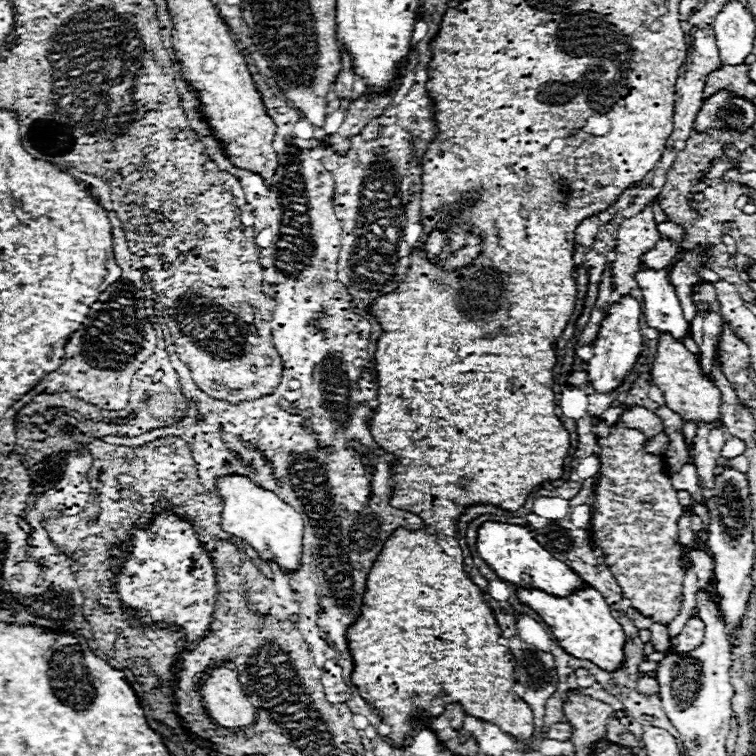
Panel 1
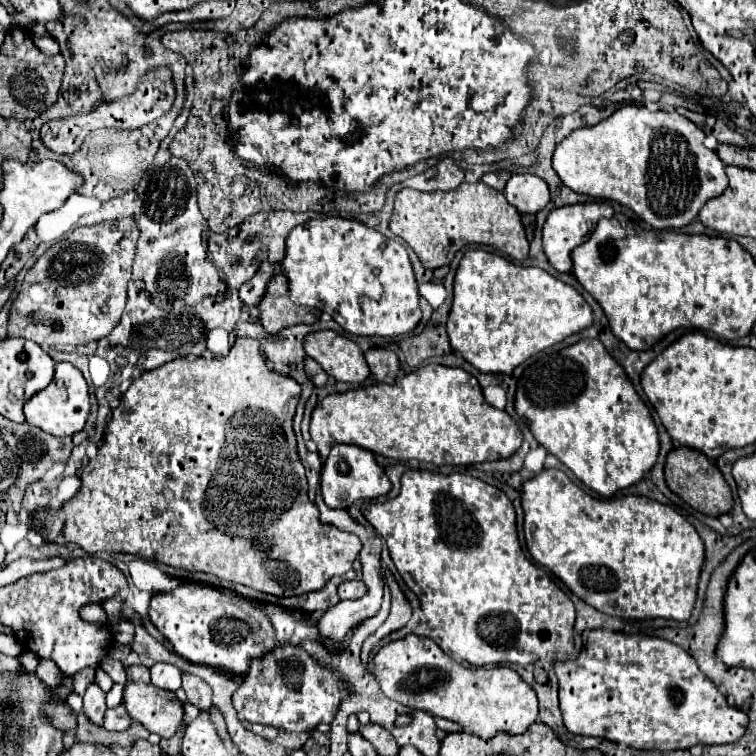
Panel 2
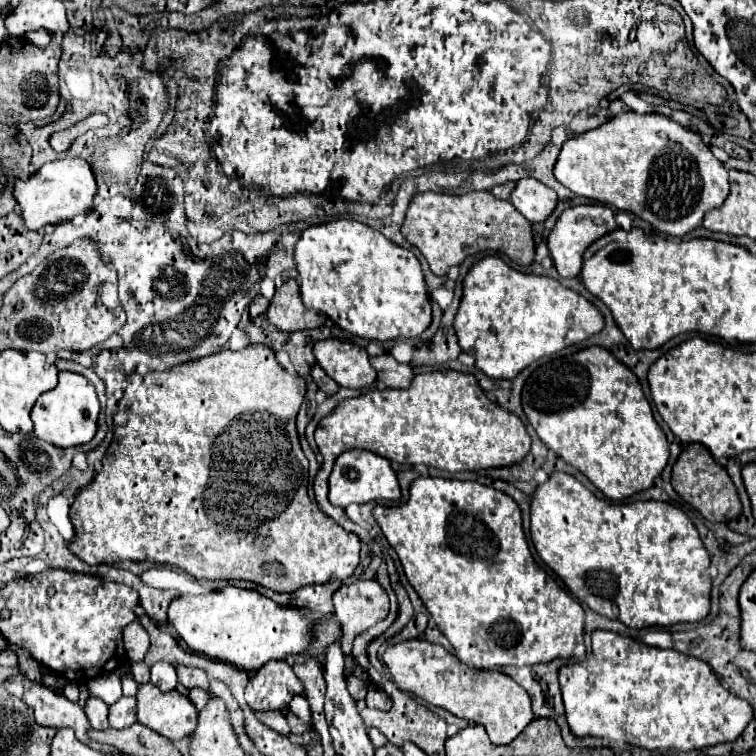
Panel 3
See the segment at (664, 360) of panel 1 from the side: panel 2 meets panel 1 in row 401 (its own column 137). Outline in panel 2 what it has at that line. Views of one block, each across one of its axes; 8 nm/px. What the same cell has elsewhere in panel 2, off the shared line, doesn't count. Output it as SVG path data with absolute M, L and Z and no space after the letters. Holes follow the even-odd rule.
M138 664L138 666L126 666L124 706L126 706L128 714L136 722L144 724L150 732L158 734L160 738L170 738L170 736L174 736L174 732L182 724L182 716L184 716L182 704L178 702L178 698L176 698L174 692L166 692L166 690L160 690L158 686L152 686L148 674L150 674L150 670L146 666L142 666L142 664Z

